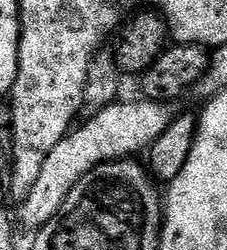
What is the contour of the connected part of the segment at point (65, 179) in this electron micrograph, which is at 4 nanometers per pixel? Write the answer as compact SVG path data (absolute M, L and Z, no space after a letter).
M117 100L100 107L94 118L87 119L85 123L82 121L70 130L66 138L59 140L59 144L51 148L51 156L43 160L43 172L39 172L35 188L31 188L27 197L20 199L22 224L30 232L40 230L57 215L71 188L75 188L75 184L79 184L79 180L87 176L87 172L103 162L118 162L120 158L137 156L140 150L148 151L174 122L175 114L168 109L170 107L164 102Z

